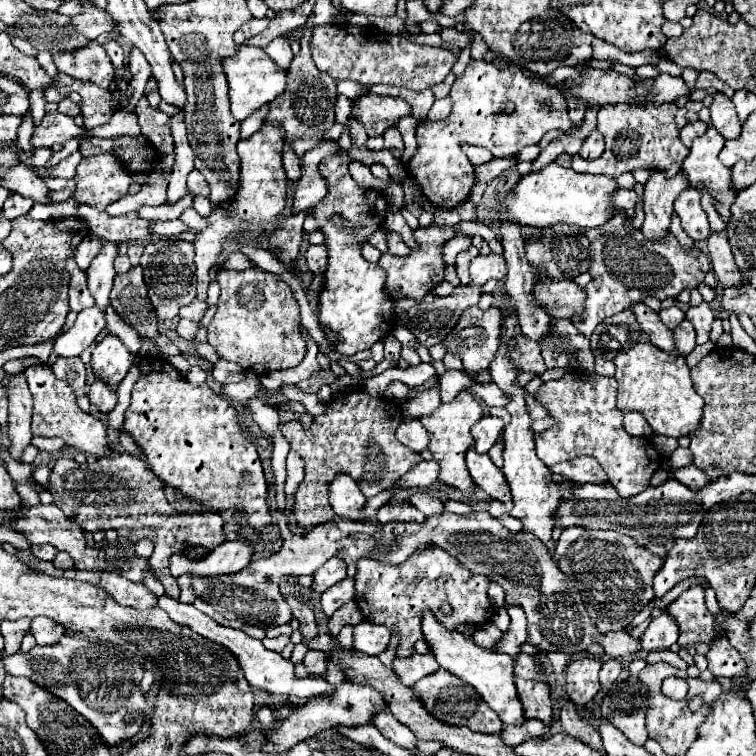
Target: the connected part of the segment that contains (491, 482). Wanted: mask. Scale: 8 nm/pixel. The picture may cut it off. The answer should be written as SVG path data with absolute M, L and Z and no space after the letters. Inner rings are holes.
M469 450L467 452L467 468L469 468L473 482L479 488L483 488L493 500L513 506L509 484L507 484L503 472L491 462L491 458L487 454L477 454L475 450Z

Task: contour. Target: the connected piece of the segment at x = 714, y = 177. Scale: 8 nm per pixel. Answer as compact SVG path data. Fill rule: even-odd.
M709 128L703 136L699 136L699 138L695 138L693 140L693 146L691 146L691 152L689 152L689 156L683 160L683 164L681 164L681 172L685 174L685 178L689 180L687 184L689 184L689 188L697 188L697 190L701 190L701 188L705 188L709 194L711 194L711 200L713 200L713 206L715 206L715 210L717 210L717 214L721 216L721 220L725 222L725 224L729 224L731 222L731 204L737 200L737 190L733 188L733 184L731 184L731 170L727 168L727 166L723 166L723 162L719 160L719 152L723 150L723 144L725 144L725 140L723 140L723 136L715 130L715 128Z

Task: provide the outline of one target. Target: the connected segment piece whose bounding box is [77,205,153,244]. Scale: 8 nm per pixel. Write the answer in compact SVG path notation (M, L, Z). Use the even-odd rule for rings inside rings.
M81 205L77 216L87 224L89 232L113 240L113 242L125 242L125 240L141 240L149 242L153 232L149 230L151 220L141 218L137 212L123 214L123 216L109 216L105 211L99 211L88 205Z

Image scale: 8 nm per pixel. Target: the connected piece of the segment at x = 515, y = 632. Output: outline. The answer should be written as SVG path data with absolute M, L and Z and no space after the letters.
M505 606L505 608L511 618L511 626L503 634L503 638L499 642L499 650L509 654L515 660L515 656L521 652L521 646L527 642L527 622L525 622L523 610L519 610L515 606Z

